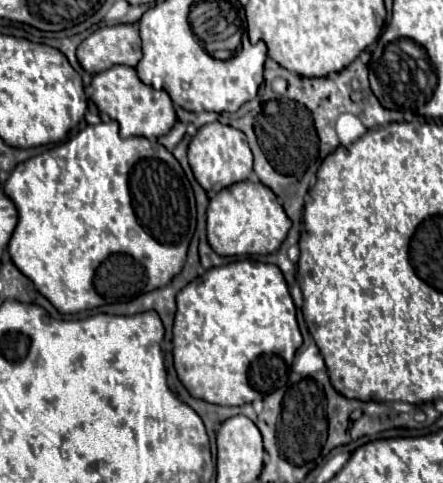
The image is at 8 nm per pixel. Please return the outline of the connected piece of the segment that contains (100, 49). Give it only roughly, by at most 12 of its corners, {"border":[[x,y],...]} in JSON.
{"border":[[138,26],[98,28],[78,46],[82,68],[98,74],[142,58]]}

